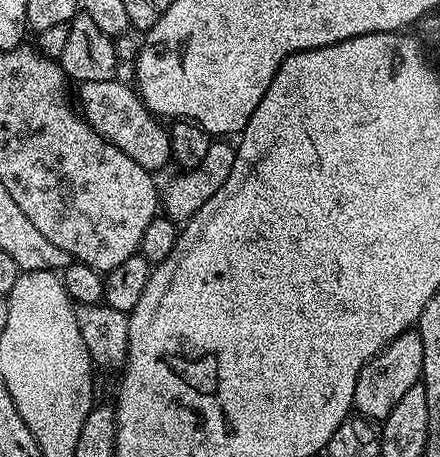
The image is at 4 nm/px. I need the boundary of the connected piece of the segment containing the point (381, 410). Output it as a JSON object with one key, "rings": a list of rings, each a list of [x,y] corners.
{"rings":[[[419,330],[403,331],[360,370],[358,381],[354,385],[352,406],[369,421],[383,421],[390,413],[390,409],[394,409],[394,405],[409,392],[410,387],[421,382],[423,373],[424,350]]]}

